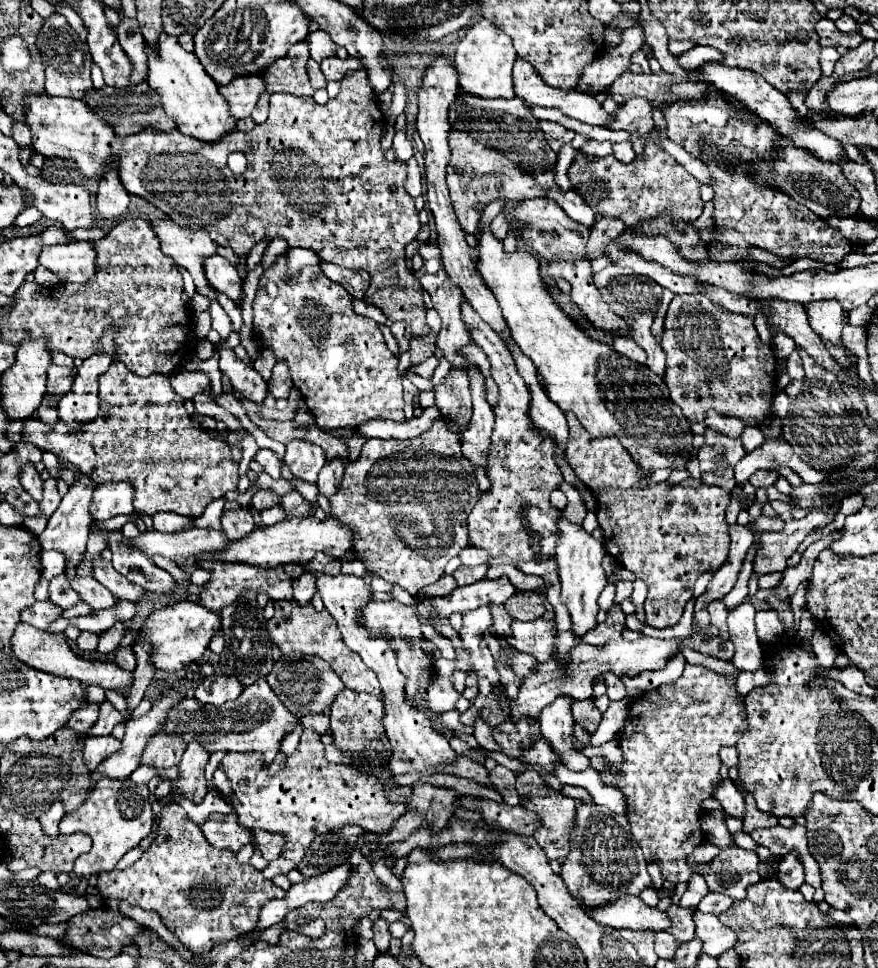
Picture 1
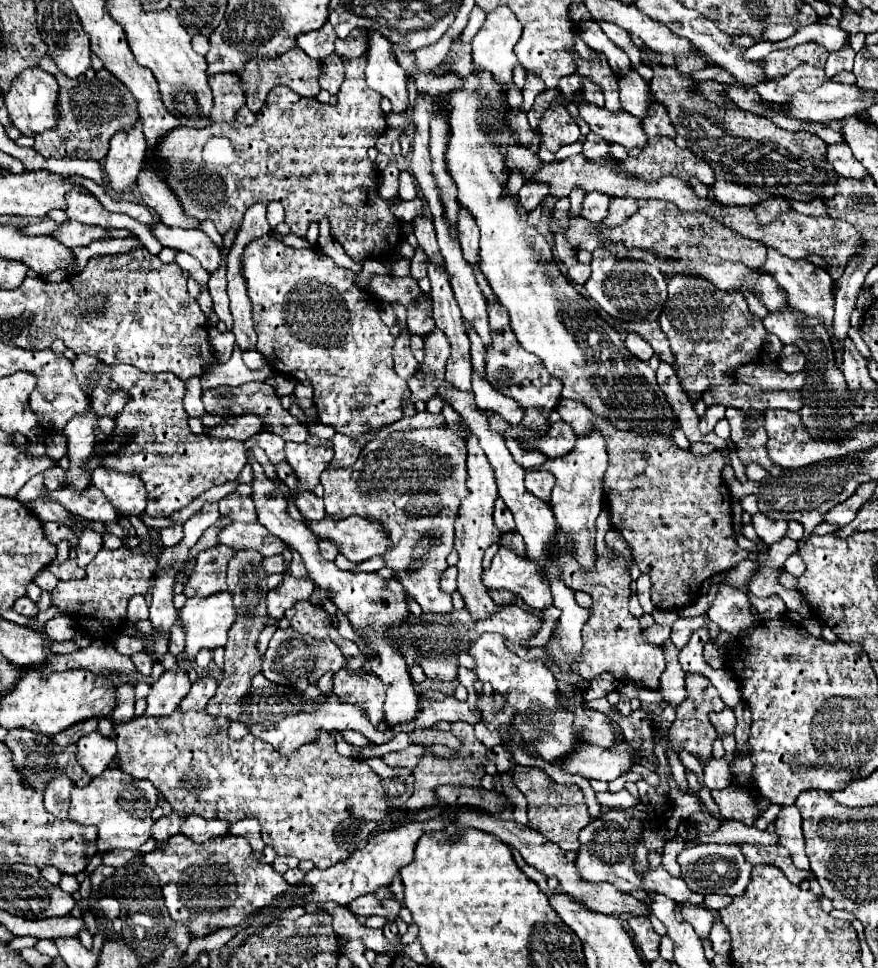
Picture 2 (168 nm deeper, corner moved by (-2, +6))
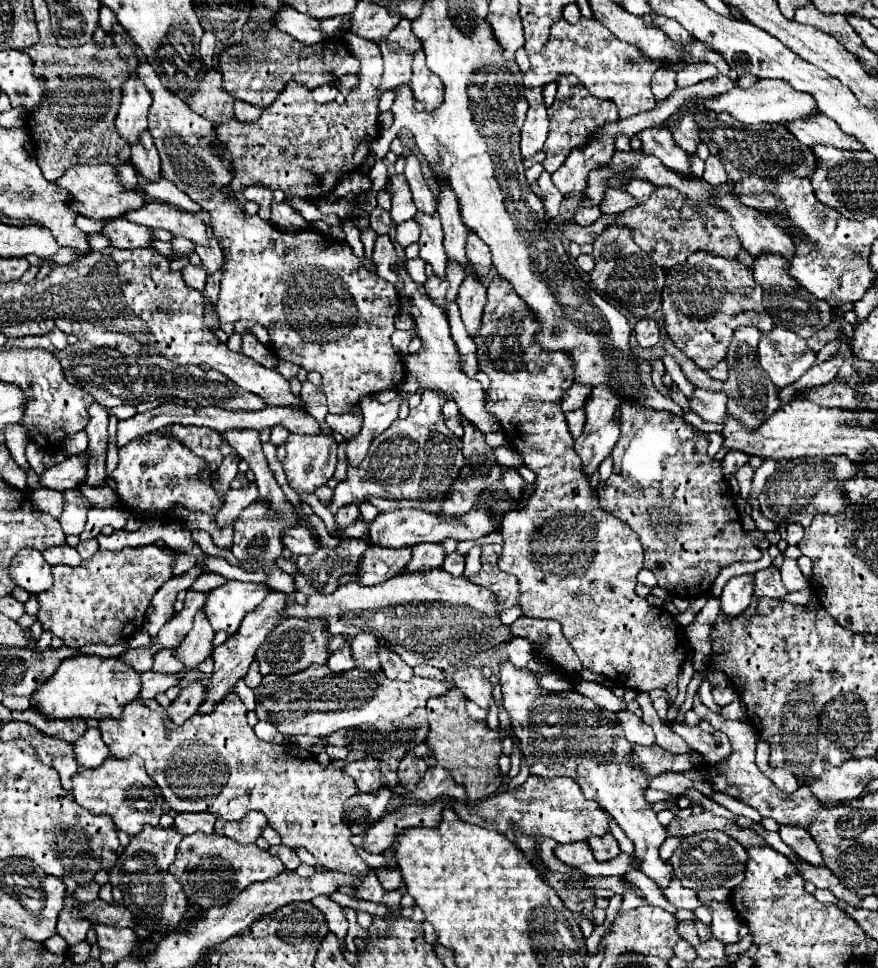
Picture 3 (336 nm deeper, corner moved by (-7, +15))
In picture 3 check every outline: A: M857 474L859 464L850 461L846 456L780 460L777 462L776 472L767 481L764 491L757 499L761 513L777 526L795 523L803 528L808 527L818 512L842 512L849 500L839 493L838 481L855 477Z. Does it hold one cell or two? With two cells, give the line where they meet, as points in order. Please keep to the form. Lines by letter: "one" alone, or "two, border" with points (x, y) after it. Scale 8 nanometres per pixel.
A: one

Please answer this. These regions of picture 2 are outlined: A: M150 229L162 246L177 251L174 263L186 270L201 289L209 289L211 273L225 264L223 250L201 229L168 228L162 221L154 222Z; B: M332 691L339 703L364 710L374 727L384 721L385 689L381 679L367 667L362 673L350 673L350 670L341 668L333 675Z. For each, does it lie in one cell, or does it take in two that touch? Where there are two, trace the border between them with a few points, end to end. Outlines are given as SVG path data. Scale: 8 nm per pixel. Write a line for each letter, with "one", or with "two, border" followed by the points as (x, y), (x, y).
A: two, border (177, 252), (186, 251), (190, 253), (209, 275)
B: one

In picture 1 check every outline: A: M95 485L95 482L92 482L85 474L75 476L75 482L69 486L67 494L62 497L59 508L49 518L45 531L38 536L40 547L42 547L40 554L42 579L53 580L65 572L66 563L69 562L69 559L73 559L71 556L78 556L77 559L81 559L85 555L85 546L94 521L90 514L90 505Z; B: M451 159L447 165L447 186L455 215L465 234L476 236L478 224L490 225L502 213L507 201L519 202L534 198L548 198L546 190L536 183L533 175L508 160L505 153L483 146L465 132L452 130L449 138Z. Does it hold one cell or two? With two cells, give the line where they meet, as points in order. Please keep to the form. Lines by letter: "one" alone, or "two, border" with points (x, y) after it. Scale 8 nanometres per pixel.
A: two, border (42, 551), (61, 551), (69, 558)
B: two, border (507, 200), (505, 198), (493, 199), (480, 212), (479, 223)

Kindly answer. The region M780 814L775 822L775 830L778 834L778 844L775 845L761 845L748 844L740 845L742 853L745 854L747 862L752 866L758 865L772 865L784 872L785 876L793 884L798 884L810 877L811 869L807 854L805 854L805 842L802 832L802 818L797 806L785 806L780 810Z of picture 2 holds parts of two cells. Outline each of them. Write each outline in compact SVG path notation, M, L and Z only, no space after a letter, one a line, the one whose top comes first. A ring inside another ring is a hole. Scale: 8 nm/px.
M795 805L782 807L780 811L774 821L778 844L788 850L794 866L800 870L810 871L810 862L805 854L801 813Z
M746 843L746 845L740 845L740 847L742 853L745 854L747 862L752 864L752 866L775 866L783 871L793 884L799 885L802 880L810 877L811 871L800 870L800 868L794 866L788 850L780 846L780 844L764 846Z

